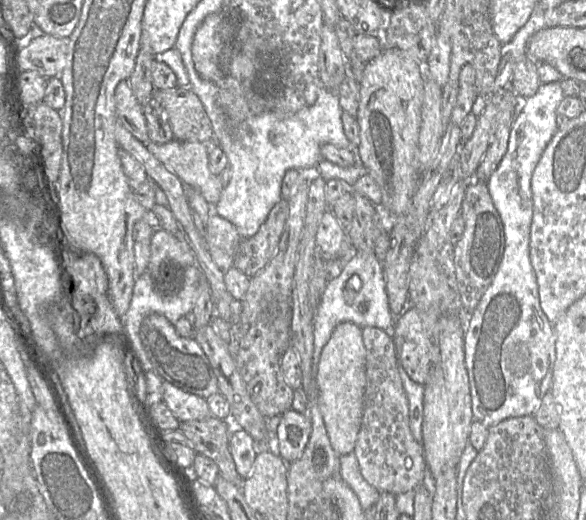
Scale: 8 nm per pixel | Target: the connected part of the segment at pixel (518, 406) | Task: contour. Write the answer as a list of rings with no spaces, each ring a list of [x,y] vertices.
[[[559,81],[542,83],[533,96],[522,99],[512,123],[507,151],[487,182],[504,226],[505,249],[497,273],[469,316],[464,335],[464,360],[469,377],[473,420],[481,422],[488,429],[507,418],[533,416],[552,383],[556,360],[555,324],[548,320],[540,306],[537,281],[529,254],[533,218],[531,178],[543,151],[558,129],[556,110],[564,97]]]

